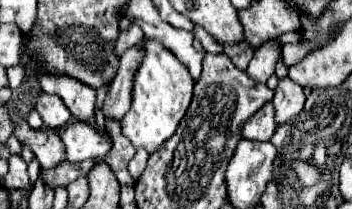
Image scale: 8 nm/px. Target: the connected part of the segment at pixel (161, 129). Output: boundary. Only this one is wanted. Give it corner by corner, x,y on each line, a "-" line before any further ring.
143,38
143,42
137,46
143,50
143,60
133,78
131,108
121,118
121,128
135,148
143,146
147,152
153,152
173,136
181,118
185,116
193,96
193,78
187,66
161,42

